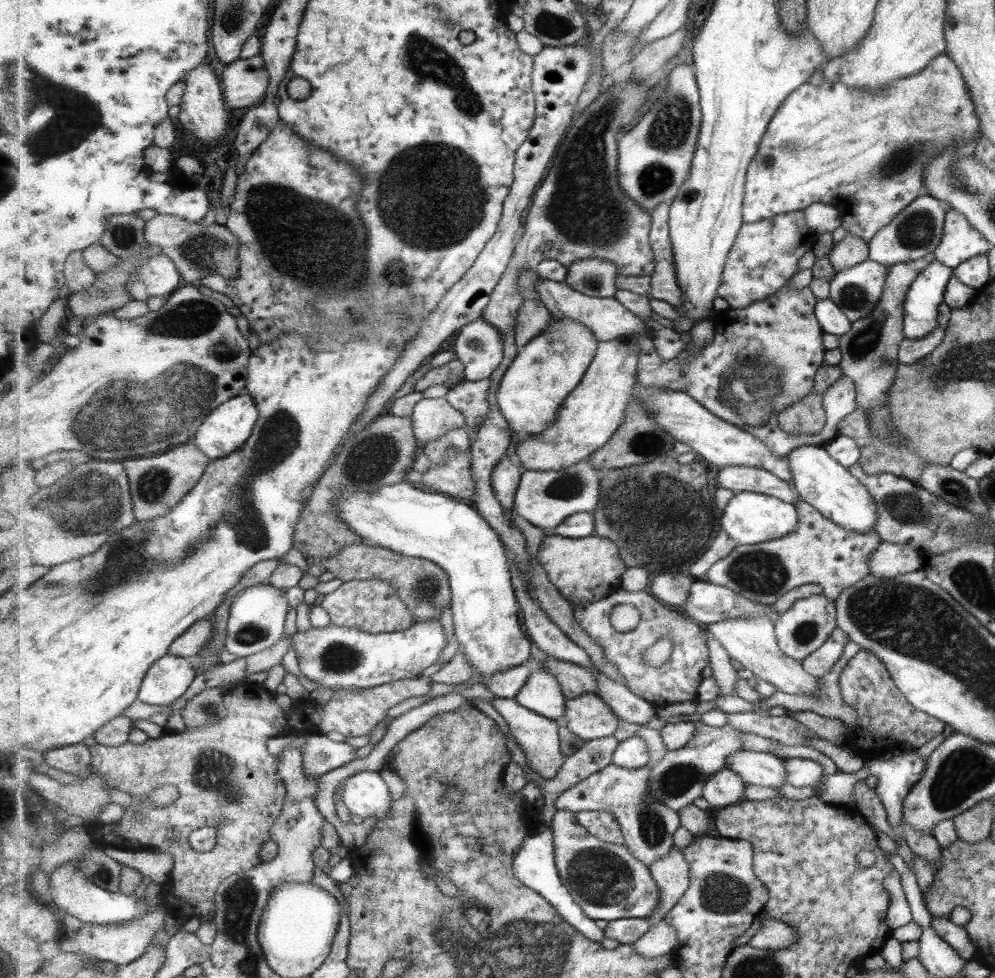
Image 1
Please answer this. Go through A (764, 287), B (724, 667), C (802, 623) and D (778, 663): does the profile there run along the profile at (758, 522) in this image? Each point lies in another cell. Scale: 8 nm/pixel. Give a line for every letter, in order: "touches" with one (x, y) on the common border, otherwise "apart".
A: apart
B: apart
C: apart
D: apart

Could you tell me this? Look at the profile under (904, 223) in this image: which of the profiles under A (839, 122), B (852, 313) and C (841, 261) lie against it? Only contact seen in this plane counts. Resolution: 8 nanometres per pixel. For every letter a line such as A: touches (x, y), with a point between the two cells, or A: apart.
A: touches (894, 218)
B: touches (876, 262)
C: touches (868, 250)

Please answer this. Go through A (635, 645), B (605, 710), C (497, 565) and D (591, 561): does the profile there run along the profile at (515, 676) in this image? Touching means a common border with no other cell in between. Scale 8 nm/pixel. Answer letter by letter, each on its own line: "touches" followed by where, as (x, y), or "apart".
A: apart
B: apart
C: touches (507, 668)
D: apart

